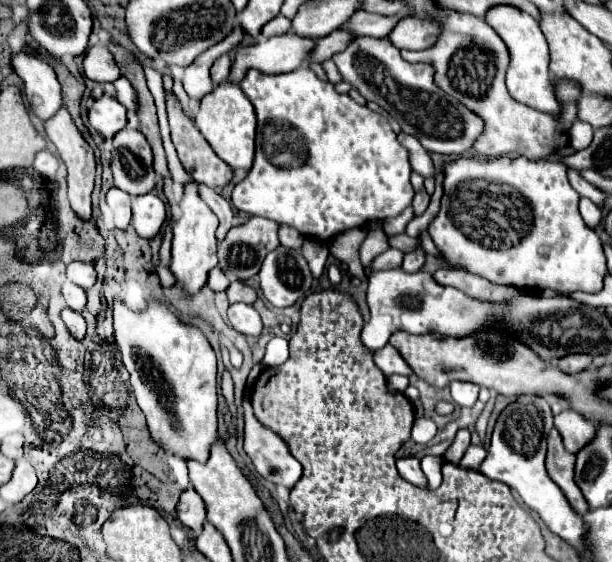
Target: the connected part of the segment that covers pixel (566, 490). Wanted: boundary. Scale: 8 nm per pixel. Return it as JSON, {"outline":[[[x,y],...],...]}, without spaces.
{"outline":[[[553,428],[547,438],[547,458],[545,458],[547,474],[561,488],[561,492],[569,500],[571,508],[583,516],[587,512],[587,502],[583,500],[583,494],[579,492],[577,484],[573,482],[573,464],[575,464],[575,456],[565,452],[563,440],[561,440],[559,432]]]}

